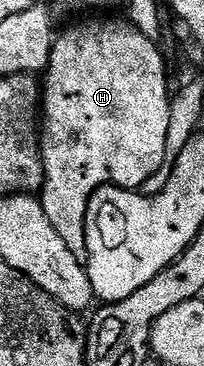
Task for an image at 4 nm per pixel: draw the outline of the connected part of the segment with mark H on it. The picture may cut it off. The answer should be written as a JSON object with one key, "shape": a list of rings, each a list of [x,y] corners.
{"shape":[[[80,23],[69,31],[64,31],[55,36],[52,44],[52,56],[46,68],[46,74],[42,79],[42,146],[44,149],[44,185],[39,196],[40,204],[46,209],[46,217],[50,217],[50,225],[62,237],[66,249],[74,253],[74,257],[81,261],[87,260],[86,249],[86,217],[88,205],[92,194],[105,185],[139,189],[143,182],[154,176],[160,166],[166,152],[166,131],[170,120],[170,92],[168,93],[168,71],[164,68],[164,55],[159,51],[157,40],[146,37],[135,27],[124,23]]]}

